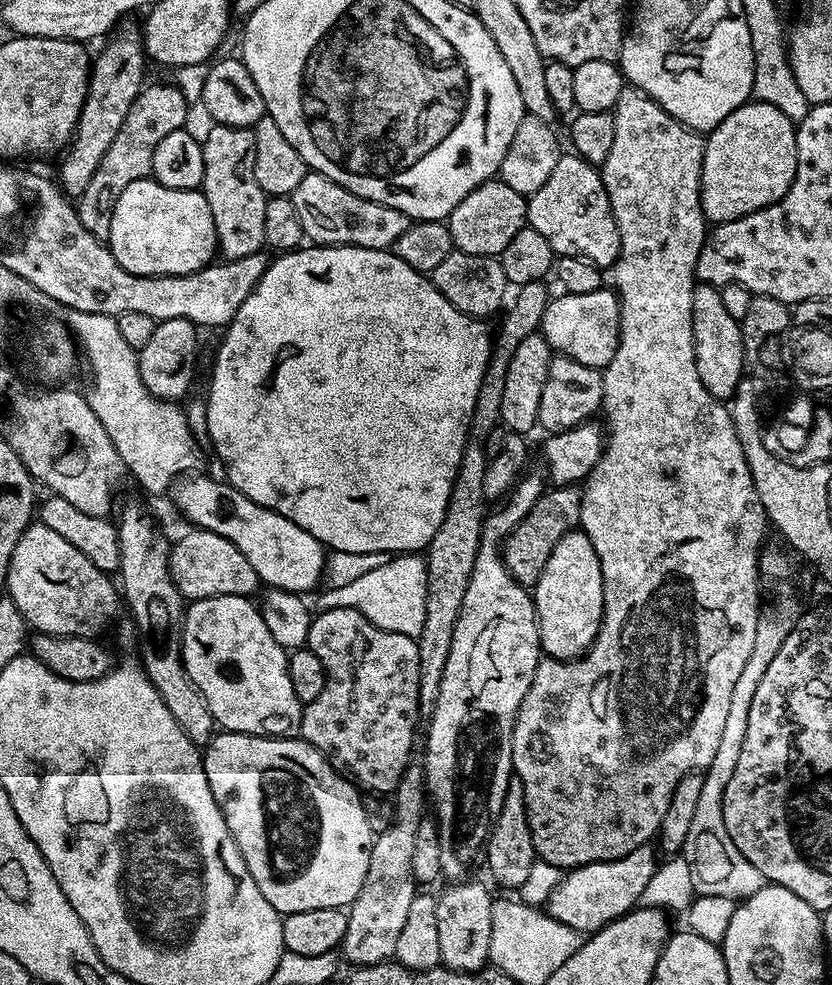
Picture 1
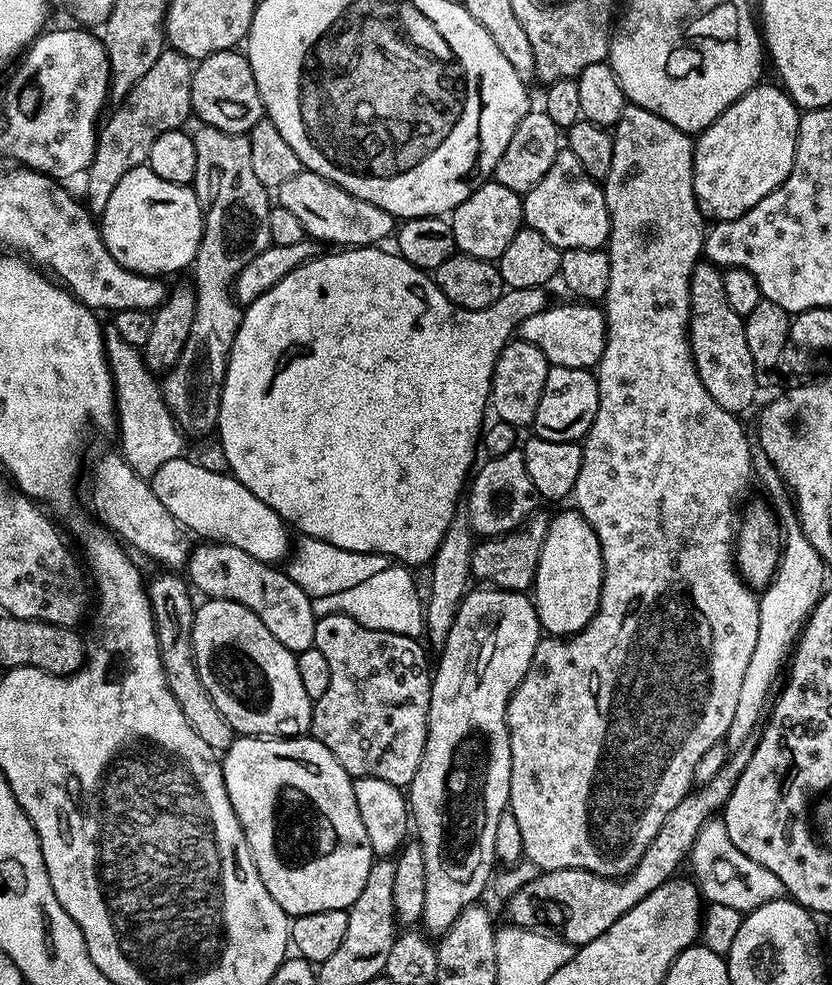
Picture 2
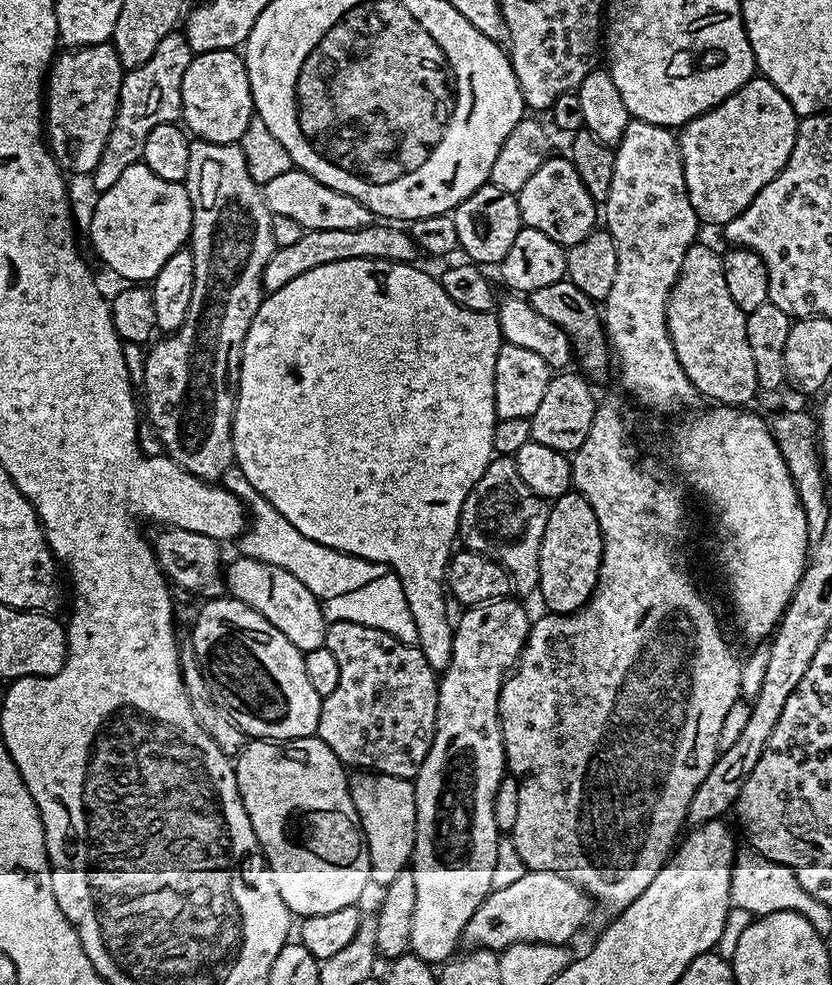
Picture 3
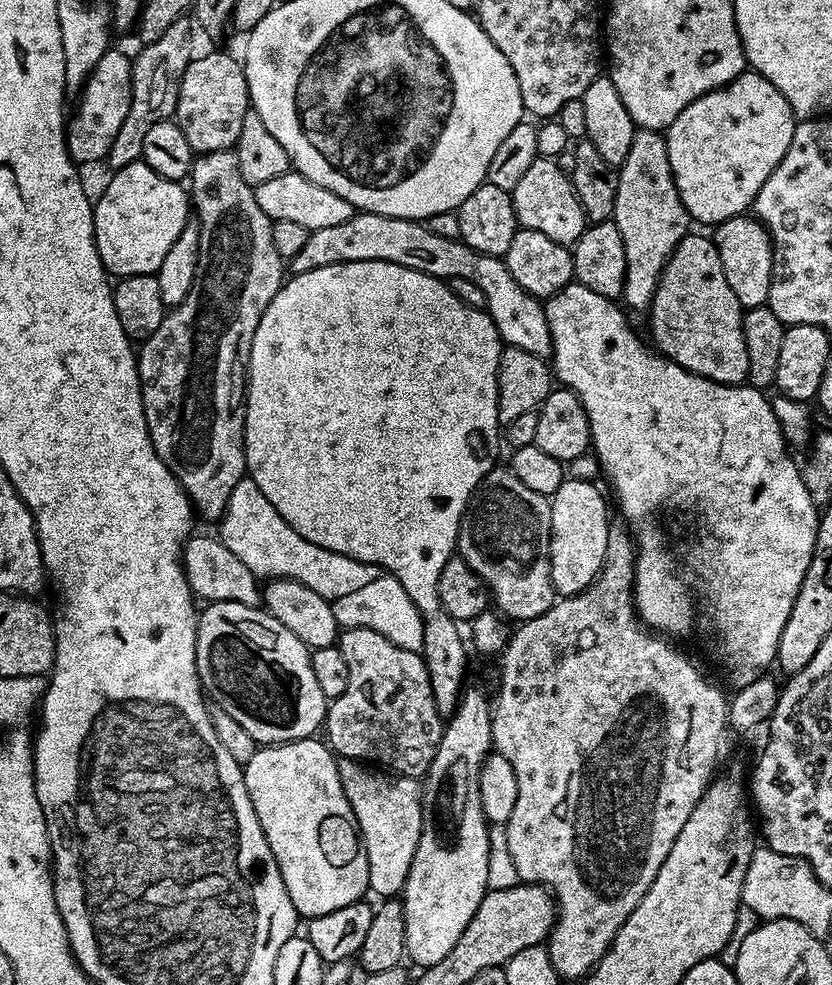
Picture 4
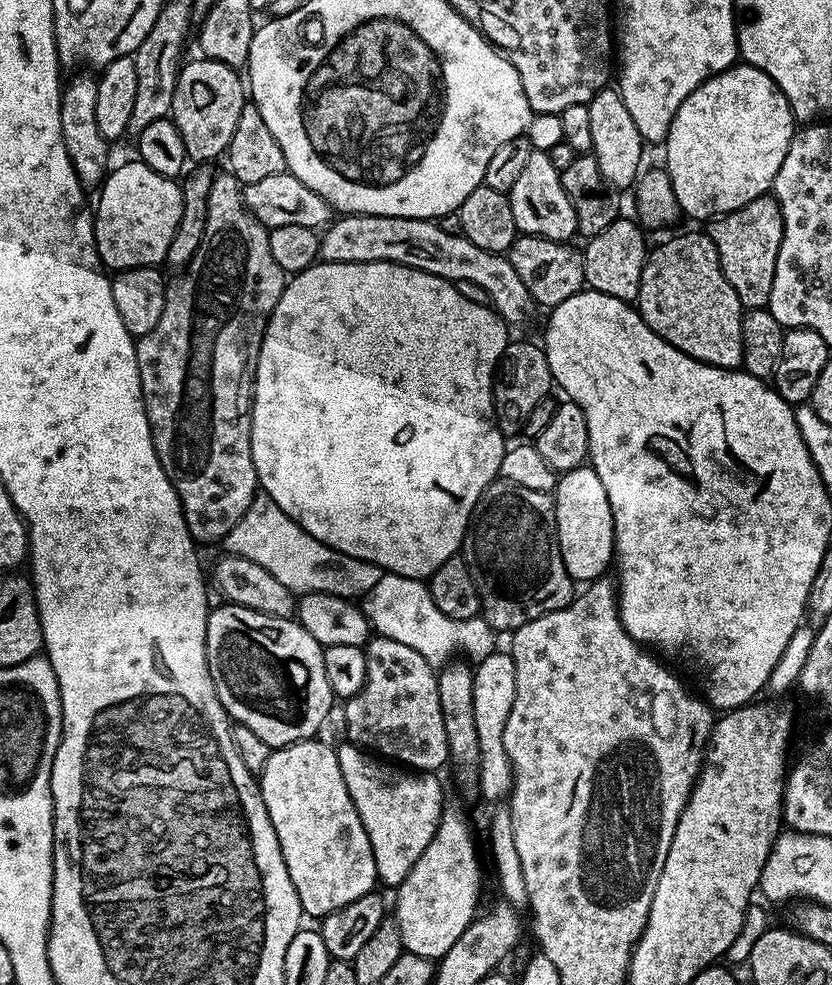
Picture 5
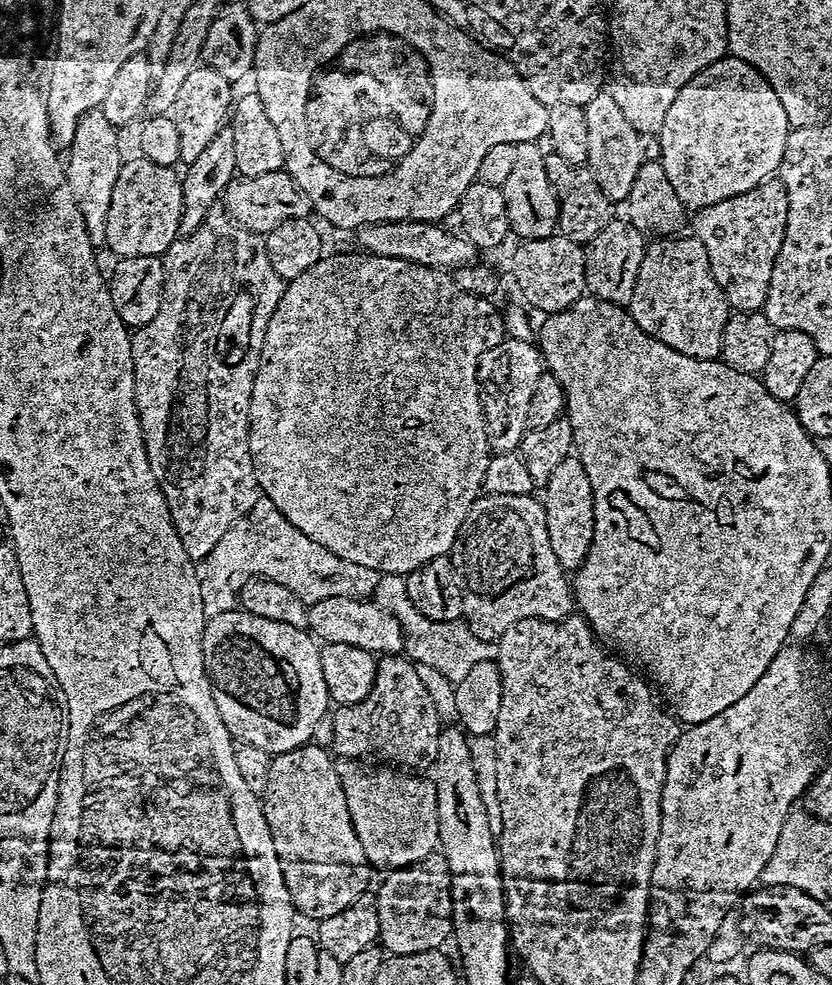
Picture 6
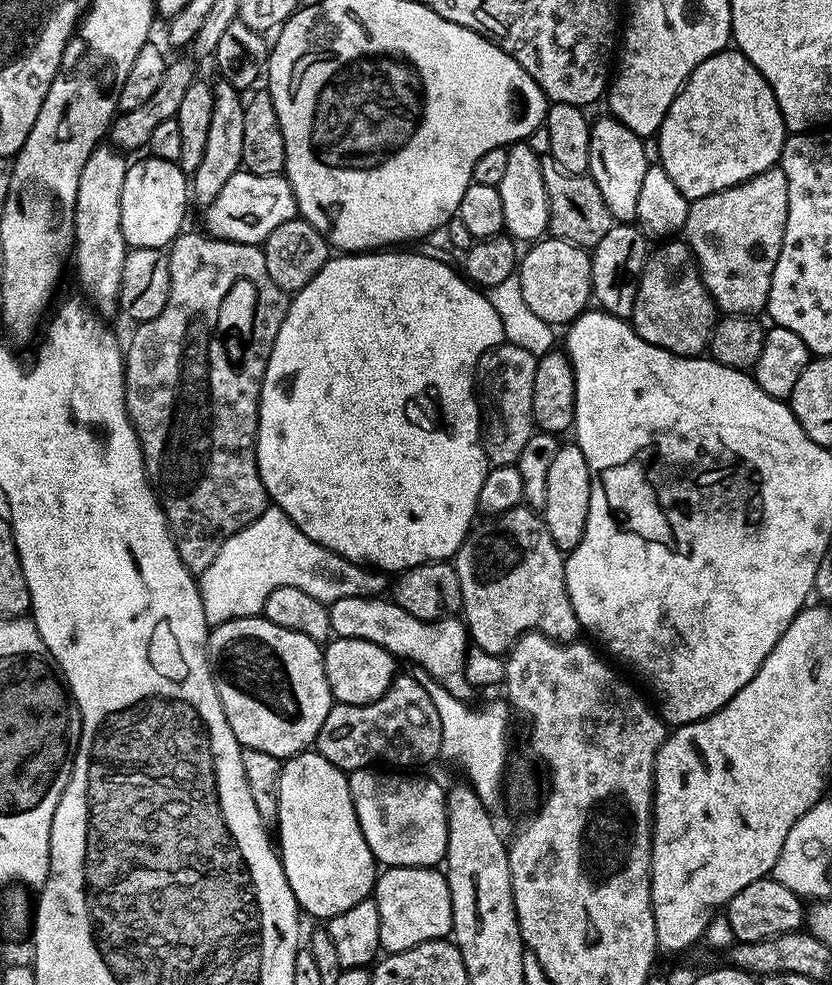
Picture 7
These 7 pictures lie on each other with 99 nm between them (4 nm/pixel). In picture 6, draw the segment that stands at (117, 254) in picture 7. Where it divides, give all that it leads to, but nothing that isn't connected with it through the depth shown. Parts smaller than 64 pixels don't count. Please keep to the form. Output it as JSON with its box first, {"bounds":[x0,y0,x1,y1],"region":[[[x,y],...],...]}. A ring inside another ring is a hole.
{"bounds":[66,110,122,241],"region":[[[103,110],[88,112],[78,122],[72,143],[66,152],[68,182],[76,195],[76,205],[84,214],[87,235],[93,241],[103,241],[106,218],[110,210],[110,194],[114,194],[114,182],[118,182],[122,155],[117,125],[106,118]]]}

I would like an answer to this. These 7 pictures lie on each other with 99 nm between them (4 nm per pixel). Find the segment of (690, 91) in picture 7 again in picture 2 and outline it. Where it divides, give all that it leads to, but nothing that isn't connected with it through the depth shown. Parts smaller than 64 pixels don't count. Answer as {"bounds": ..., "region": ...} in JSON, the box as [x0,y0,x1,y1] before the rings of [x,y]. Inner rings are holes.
{"bounds":[694,82,801,221],"region":[[[761,82],[742,94],[738,102],[695,137],[694,194],[701,212],[713,221],[733,220],[746,214],[774,191],[794,166],[801,113],[783,87],[773,84]]]}

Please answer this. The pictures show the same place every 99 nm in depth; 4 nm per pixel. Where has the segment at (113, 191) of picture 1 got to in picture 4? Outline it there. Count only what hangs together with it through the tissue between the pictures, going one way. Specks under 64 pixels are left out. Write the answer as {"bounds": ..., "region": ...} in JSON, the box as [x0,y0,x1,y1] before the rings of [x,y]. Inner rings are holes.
{"bounds":[106,16,196,170],"region":[[[184,16],[176,19],[160,38],[143,45],[142,52],[135,55],[132,65],[130,114],[126,122],[122,122],[122,130],[118,130],[118,138],[114,138],[112,149],[107,154],[106,164],[109,164],[109,169],[115,170],[137,163],[142,157],[142,142],[150,126],[175,117],[180,79],[196,52],[191,32],[193,25],[187,20],[189,19]]]}

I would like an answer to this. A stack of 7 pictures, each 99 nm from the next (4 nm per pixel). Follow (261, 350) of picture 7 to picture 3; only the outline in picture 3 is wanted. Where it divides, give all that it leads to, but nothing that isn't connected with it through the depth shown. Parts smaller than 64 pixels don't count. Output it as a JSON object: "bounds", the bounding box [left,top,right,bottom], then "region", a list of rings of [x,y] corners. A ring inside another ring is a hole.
{"bounds":[142,139,277,482],"region":[[[193,139],[188,149],[190,166],[188,177],[182,183],[188,189],[192,203],[190,247],[194,258],[194,294],[190,298],[190,310],[186,310],[186,322],[182,322],[178,331],[160,338],[164,340],[157,339],[147,349],[142,387],[148,420],[153,424],[149,425],[160,439],[167,459],[173,460],[179,468],[185,468],[189,476],[216,482],[234,464],[232,419],[240,382],[240,355],[250,322],[254,314],[258,314],[260,301],[266,295],[262,282],[266,262],[270,262],[277,247],[272,233],[272,211],[264,201],[261,185],[256,184],[254,178],[250,178],[250,170],[246,170],[246,158],[239,143],[219,144]]]}

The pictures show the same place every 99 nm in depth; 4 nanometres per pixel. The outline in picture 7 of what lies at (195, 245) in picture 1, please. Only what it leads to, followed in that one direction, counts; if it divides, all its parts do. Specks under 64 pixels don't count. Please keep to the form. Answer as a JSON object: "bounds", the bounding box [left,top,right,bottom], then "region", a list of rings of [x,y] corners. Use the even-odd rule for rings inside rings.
{"bounds":[120,159,190,249],"region":[[[147,159],[140,160],[137,164],[129,163],[126,182],[122,182],[122,206],[120,207],[122,234],[129,248],[167,249],[185,227],[184,215],[188,212],[188,204],[190,205],[190,180],[175,160]]]}

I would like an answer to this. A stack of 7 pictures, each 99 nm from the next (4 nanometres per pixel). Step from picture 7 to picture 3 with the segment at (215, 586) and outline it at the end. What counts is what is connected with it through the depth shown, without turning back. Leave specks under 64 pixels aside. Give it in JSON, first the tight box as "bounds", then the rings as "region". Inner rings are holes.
{"bounds":[222,468,386,602],"region":[[[229,468],[228,473],[222,477],[222,484],[227,491],[236,495],[241,505],[244,503],[248,507],[252,515],[248,520],[248,529],[240,540],[239,555],[290,570],[290,574],[294,574],[294,578],[298,578],[298,582],[302,582],[302,586],[306,586],[306,590],[310,590],[310,594],[314,594],[317,600],[323,602],[337,594],[350,594],[374,582],[374,578],[386,575],[385,565],[339,552],[330,546],[322,546],[322,542],[314,542],[314,538],[298,534],[298,530],[294,530],[294,526],[290,526],[290,522],[286,522],[286,518],[282,518],[282,514],[278,514],[278,510],[274,510],[274,506],[270,506],[270,502],[266,502],[258,490],[254,490],[254,486],[250,486],[239,468]]]}

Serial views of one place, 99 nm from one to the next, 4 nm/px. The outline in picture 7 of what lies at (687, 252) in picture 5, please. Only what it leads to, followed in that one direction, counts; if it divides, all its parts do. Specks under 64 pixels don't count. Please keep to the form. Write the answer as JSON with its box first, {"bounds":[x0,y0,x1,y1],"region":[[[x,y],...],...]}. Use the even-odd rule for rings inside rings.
{"bounds":[630,238,718,357],"region":[[[672,238],[661,243],[661,248],[653,247],[648,259],[644,261],[644,269],[638,282],[638,290],[634,298],[634,310],[630,317],[632,329],[646,342],[658,346],[662,350],[672,352],[676,356],[699,357],[700,352],[709,347],[712,330],[716,327],[718,309],[712,295],[708,292],[704,280],[700,277],[700,268],[696,264],[696,256],[687,243],[680,238]]]}

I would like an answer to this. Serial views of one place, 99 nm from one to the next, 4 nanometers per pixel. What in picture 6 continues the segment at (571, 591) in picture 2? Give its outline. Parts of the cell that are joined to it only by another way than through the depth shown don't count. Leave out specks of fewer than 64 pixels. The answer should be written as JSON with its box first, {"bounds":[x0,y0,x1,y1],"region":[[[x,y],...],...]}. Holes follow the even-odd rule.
{"bounds":[542,455,596,570],"region":[[[579,455],[568,456],[555,468],[548,479],[546,491],[548,497],[543,497],[542,503],[548,519],[550,546],[554,546],[554,554],[565,570],[579,569],[588,557],[592,536],[596,532],[592,486]]]}

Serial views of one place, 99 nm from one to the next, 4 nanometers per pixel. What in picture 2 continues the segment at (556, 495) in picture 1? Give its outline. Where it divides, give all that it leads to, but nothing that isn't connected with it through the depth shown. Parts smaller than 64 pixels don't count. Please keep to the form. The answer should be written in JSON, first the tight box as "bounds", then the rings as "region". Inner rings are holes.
{"bounds":[470,510,549,593],"region":[[[540,510],[529,516],[517,531],[481,539],[472,549],[472,557],[470,558],[471,579],[473,581],[481,580],[479,583],[484,586],[501,588],[503,592],[527,593],[536,582],[536,571],[538,570],[549,519],[549,513],[546,514]]]}

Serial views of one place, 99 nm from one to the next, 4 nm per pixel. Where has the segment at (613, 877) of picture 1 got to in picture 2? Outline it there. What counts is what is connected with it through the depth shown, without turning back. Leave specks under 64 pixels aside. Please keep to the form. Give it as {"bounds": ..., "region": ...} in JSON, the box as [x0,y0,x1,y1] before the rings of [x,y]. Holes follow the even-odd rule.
{"bounds":[506,736,757,946],"region":[[[748,736],[742,746],[738,746],[729,755],[725,765],[718,774],[705,784],[691,791],[670,814],[666,814],[666,822],[654,834],[650,846],[646,846],[646,854],[625,876],[599,876],[586,870],[567,868],[553,872],[541,871],[534,882],[526,882],[522,890],[506,901],[508,916],[517,928],[535,928],[538,932],[546,932],[573,946],[589,944],[598,938],[598,934],[606,934],[626,910],[634,910],[646,894],[658,890],[658,886],[668,883],[677,875],[680,863],[689,859],[695,839],[708,820],[713,819],[723,809],[730,798],[738,778],[742,778],[742,770],[746,770],[746,762],[750,762],[750,754],[754,754],[757,737]]]}

